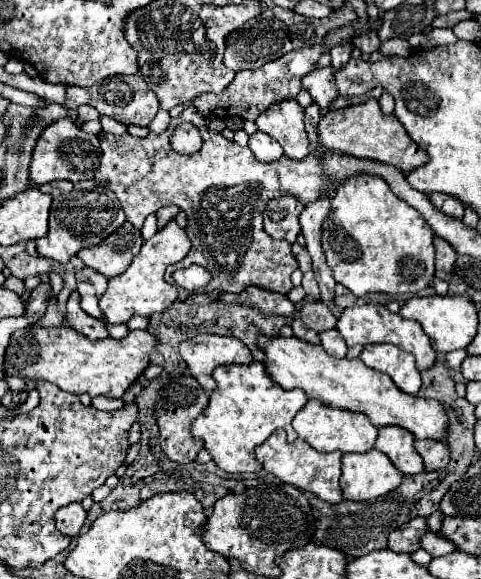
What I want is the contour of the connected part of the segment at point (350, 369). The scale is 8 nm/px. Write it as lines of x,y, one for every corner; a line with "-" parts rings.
257,337
257,343
265,353
265,365
271,379
283,389
303,389
309,399
317,399
329,407
365,413
375,427
397,425
413,433
415,439
447,439
449,419
439,401
403,393
389,375
369,369
363,361
335,359
321,345
305,345
305,341
297,337

